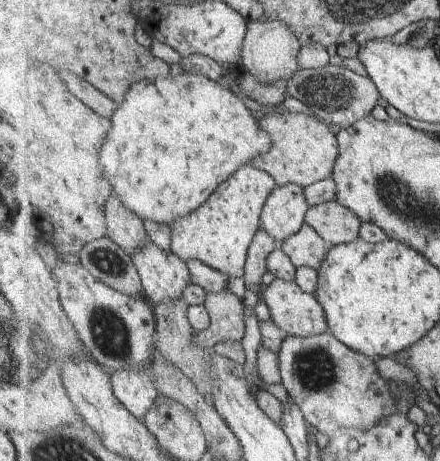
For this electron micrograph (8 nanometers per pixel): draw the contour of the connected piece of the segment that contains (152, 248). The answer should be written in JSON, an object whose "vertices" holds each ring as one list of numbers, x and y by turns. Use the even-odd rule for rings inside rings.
{"vertices":[[148,237,148,239,131,255,143,281,145,298,152,305,183,299,183,293,192,283,188,264,171,249,162,249,154,243,152,238]]}

